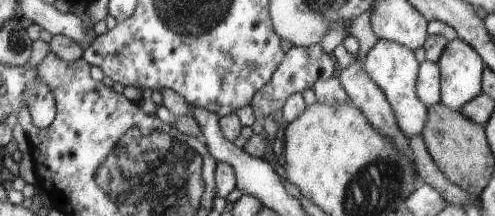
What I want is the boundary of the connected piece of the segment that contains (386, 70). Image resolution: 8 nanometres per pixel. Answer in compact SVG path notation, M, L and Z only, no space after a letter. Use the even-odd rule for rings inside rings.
M378 39L364 57L363 62L368 75L376 82L376 85L380 86L380 89L383 89L387 100L391 103L399 121L400 129L404 131L409 139L412 136L420 135L427 124L430 110L419 98L418 67L422 67L422 65L418 65L418 61L414 57L414 51L410 51L407 46L394 41Z

